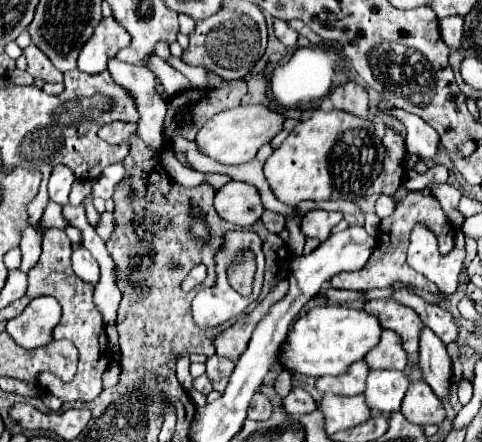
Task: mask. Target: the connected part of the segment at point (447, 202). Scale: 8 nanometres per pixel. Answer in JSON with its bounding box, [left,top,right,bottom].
[431,184,465,232]

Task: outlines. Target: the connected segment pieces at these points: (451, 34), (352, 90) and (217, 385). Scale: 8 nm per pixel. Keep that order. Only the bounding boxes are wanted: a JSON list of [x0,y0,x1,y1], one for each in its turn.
[[439,18,463,50],[331,80,369,118],[207,354,235,392]]

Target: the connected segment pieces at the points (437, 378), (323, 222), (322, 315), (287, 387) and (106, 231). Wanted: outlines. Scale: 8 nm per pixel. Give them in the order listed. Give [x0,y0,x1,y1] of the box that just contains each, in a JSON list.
[[419,328,453,400],[301,210,343,242],[283,306,383,376],[274,370,292,397],[96,211,115,241]]

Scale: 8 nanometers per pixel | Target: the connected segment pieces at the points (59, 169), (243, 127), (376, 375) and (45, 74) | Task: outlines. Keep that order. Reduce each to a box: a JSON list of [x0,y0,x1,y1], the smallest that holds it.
[[49,166,75,206],[195,104,285,166],[365,370,411,414],[23,44,63,82]]

